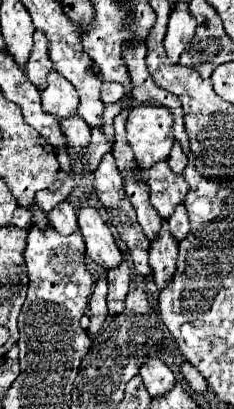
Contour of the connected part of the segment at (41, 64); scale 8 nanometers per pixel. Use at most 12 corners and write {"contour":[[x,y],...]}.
{"contour":[[37,30],[25,74],[39,90],[53,70],[47,36]]}

